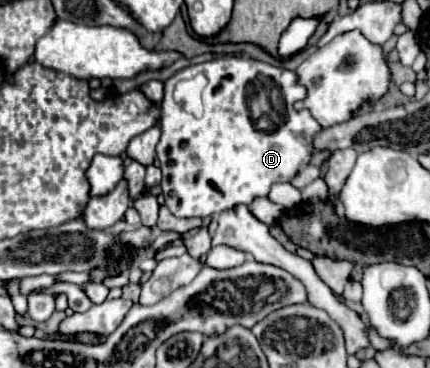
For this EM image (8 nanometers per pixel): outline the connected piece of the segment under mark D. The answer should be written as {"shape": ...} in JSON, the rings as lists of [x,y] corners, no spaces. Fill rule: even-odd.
{"shape":[[[220,57],[200,65],[190,65],[166,79],[164,99],[160,103],[162,137],[156,147],[158,163],[162,169],[160,185],[164,191],[166,207],[176,217],[204,219],[240,203],[250,205],[254,197],[268,195],[272,183],[294,179],[294,175],[304,165],[308,165],[312,153],[312,137],[320,131],[320,125],[310,115],[310,111],[294,109],[294,101],[304,97],[306,89],[296,83],[294,71],[246,57]],[[260,113],[264,113],[266,119],[272,117],[272,125],[258,125],[256,115]]]}

